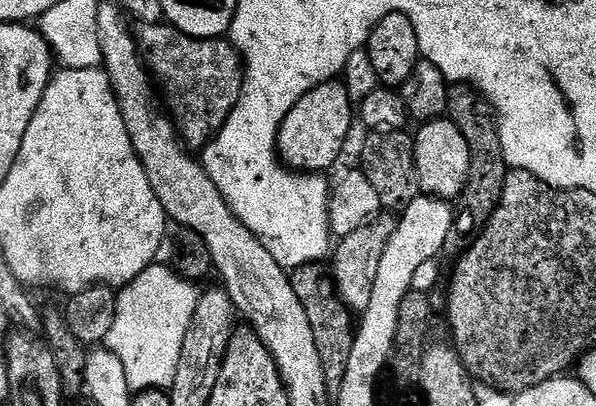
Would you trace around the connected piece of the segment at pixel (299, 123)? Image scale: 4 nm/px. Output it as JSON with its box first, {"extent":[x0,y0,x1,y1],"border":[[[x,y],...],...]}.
{"extent":[276,80,354,172],"border":[[[333,80],[315,86],[306,96],[290,108],[282,120],[276,137],[276,153],[280,161],[289,170],[297,172],[328,172],[328,169],[340,158],[344,145],[348,142],[348,133],[354,122],[354,103],[349,98],[343,81]]]}

